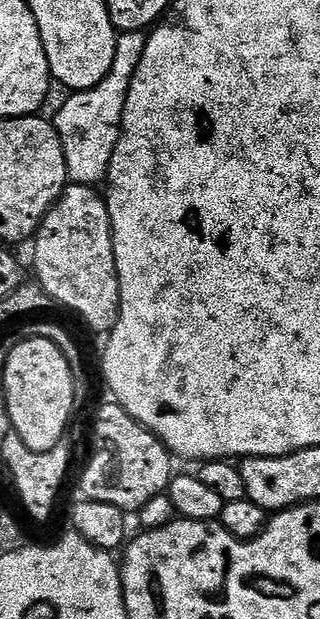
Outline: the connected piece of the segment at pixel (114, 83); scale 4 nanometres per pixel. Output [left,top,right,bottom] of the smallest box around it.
[53,32,147,186]

